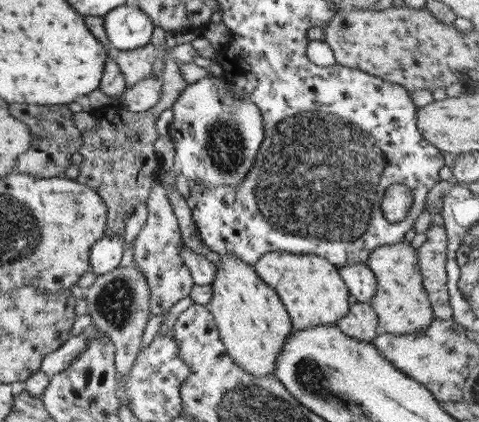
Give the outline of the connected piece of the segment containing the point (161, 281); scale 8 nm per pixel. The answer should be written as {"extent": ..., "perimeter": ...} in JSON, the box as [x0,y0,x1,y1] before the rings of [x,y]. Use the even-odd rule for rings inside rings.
{"extent":[132,179,193,316],"perimeter":[[[157,179],[152,184],[145,202],[148,214],[146,222],[132,243],[133,265],[144,276],[149,291],[149,315],[155,316],[168,312],[168,309],[182,297],[188,296],[193,285],[188,268],[182,264],[179,248],[183,241],[175,216],[167,199],[167,190]]]}

